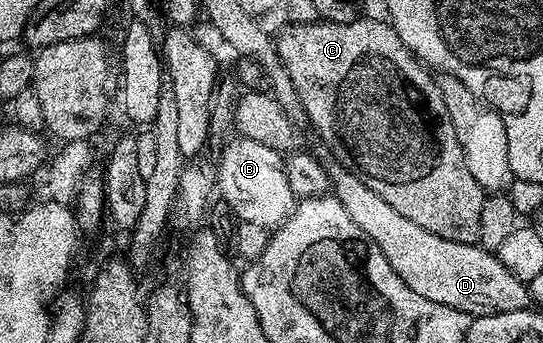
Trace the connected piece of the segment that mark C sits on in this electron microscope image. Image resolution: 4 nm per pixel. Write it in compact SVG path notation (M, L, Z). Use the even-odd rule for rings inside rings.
M360 16L348 24L302 22L281 31L276 45L279 58L299 93L305 121L314 125L315 132L326 141L341 165L396 208L400 216L408 217L428 232L468 243L479 237L484 192L472 180L468 164L464 164L464 152L460 140L456 140L456 128L448 120L448 108L444 108L444 96L437 81L400 40L389 21Z

